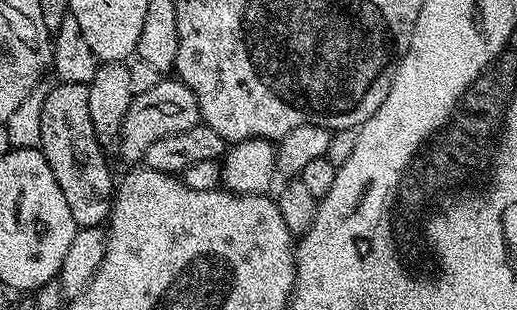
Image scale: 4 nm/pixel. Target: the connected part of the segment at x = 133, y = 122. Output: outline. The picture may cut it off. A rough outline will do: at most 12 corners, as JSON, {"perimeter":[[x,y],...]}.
{"perimeter":[[160,79],[132,99],[116,149],[130,163],[199,124],[196,95]]}

